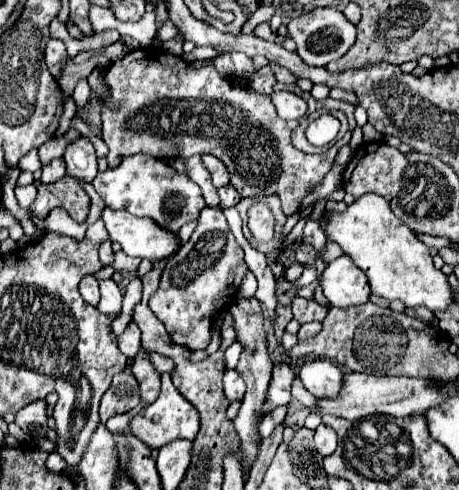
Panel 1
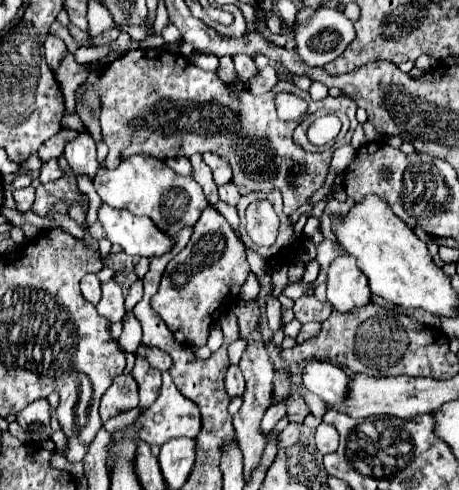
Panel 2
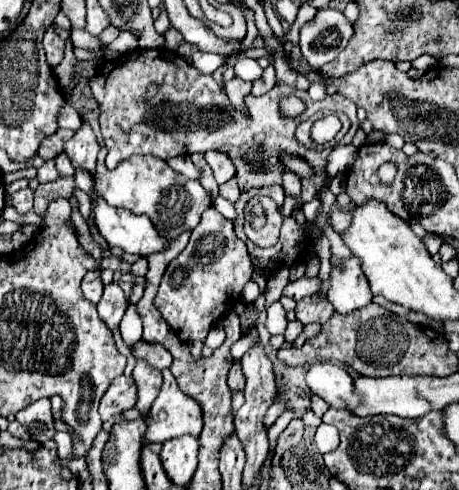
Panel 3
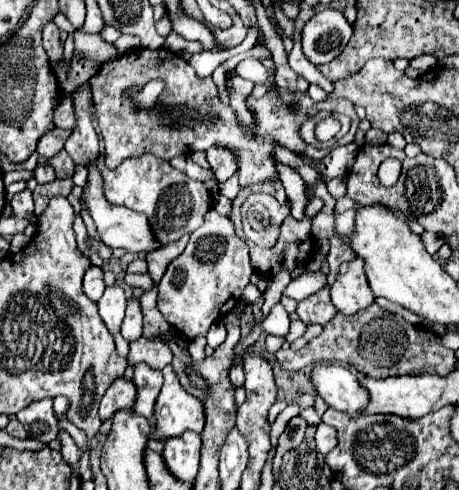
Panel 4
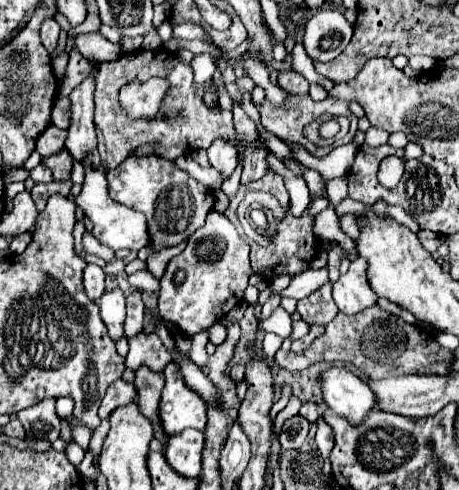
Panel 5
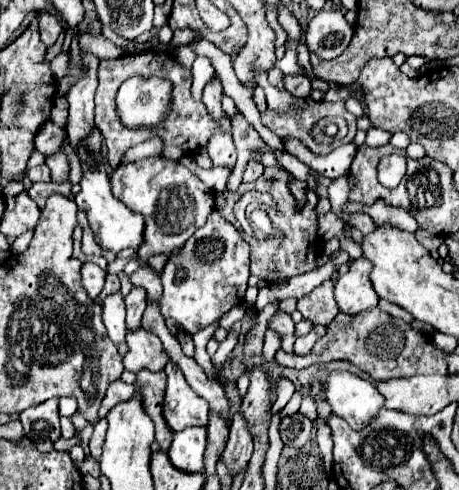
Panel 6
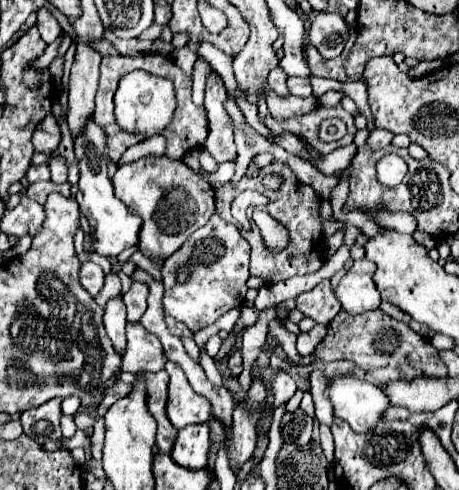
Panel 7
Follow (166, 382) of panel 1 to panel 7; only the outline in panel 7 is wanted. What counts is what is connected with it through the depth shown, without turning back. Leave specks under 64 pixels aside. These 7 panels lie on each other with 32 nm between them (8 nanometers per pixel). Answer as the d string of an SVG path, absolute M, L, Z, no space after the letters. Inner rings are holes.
M166 362L166 372L170 374L168 386L168 418L176 428L188 424L208 422L212 416L212 404L194 392L184 370L176 362Z

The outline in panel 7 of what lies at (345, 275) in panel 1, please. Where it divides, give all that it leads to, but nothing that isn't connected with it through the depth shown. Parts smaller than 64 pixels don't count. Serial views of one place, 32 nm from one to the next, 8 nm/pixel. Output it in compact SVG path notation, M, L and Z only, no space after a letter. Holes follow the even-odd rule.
M358 260L340 280L338 300L346 312L364 314L380 306L382 298L380 292L376 292L372 272L376 272L376 264L370 260Z

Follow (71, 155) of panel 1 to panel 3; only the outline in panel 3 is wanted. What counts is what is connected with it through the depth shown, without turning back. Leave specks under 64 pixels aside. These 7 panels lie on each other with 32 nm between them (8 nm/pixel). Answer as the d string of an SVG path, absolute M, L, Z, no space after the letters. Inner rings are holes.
M82 120L82 126L74 132L74 136L64 146L64 152L72 160L74 168L84 168L88 172L94 172L96 168L98 150L100 150L100 144L96 140L92 126L86 120Z

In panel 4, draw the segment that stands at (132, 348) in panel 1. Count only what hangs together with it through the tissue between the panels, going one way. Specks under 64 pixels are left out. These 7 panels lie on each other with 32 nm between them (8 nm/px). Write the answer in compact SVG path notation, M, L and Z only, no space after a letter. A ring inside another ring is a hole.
M128 298L126 306L126 318L122 322L122 336L132 342L138 336L142 336L142 314L140 314L140 302L138 298Z

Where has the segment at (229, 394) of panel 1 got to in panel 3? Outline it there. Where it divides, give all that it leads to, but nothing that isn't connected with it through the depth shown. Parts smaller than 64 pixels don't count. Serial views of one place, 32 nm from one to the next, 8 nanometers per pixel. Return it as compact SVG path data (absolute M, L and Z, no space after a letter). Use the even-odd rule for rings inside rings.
M232 364L230 372L228 372L228 386L232 388L232 392L244 388L244 374L240 372L240 364Z

